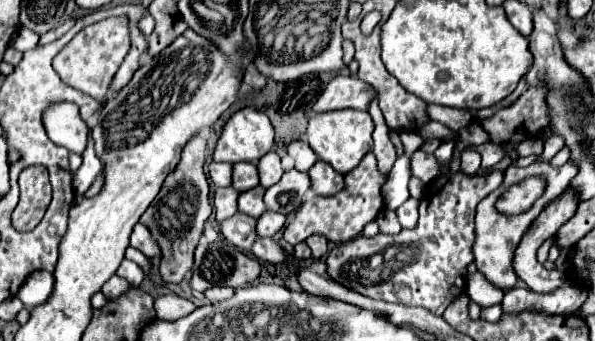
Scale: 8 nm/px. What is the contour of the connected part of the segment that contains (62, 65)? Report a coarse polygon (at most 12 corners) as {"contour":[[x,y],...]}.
{"contour":[[128,18],[82,28],[54,58],[68,86],[108,100]]}

